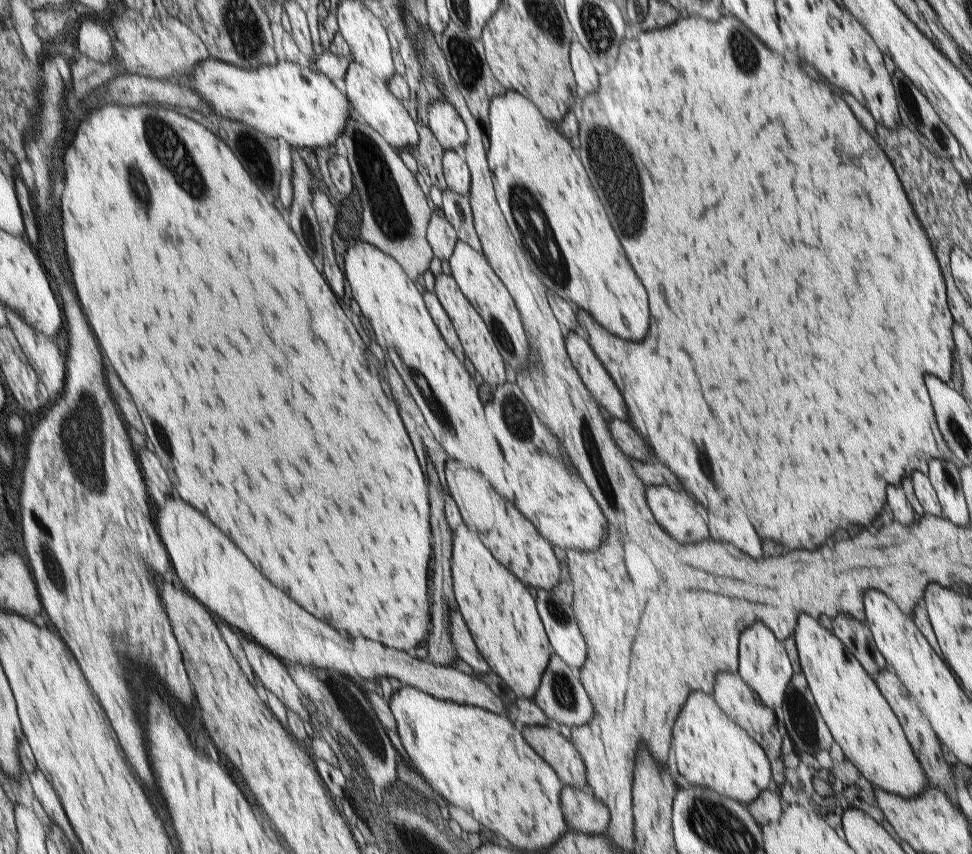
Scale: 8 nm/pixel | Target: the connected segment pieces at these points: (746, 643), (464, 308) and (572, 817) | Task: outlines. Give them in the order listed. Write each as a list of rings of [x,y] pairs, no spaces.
[[[760,620],[754,622],[746,632],[740,636],[740,668],[738,668],[742,680],[755,692],[759,699],[775,711],[779,710],[784,702],[786,690],[794,676],[791,660],[788,658],[785,646],[778,642],[778,638],[766,628]]]
[[[438,274],[435,276],[435,288],[436,298],[440,301],[442,308],[452,318],[453,327],[457,331],[458,338],[461,340],[465,356],[468,356],[470,362],[477,370],[479,381],[486,382],[490,388],[496,388],[506,384],[506,372],[504,371],[504,357],[501,355],[500,349],[496,346],[496,341],[492,336],[490,330],[484,320],[464,294],[460,290],[456,280],[453,276],[446,276],[446,274]]]
[[[563,785],[561,805],[568,830],[582,834],[607,836],[610,813],[606,804],[596,800],[590,785],[584,790]]]

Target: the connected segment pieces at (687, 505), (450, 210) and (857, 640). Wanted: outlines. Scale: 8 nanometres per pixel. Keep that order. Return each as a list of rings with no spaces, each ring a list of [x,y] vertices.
[[[649,486],[645,497],[658,525],[678,544],[696,544],[708,538],[706,518],[686,492],[676,492],[668,486]]]
[[[453,190],[442,191],[442,210],[448,222],[456,231],[457,238],[483,254],[483,248],[473,222],[473,212],[469,197]]]
[[[838,614],[832,619],[832,628],[838,640],[873,679],[880,674],[880,670],[888,668],[885,658],[874,642],[870,628],[865,623],[850,615]]]

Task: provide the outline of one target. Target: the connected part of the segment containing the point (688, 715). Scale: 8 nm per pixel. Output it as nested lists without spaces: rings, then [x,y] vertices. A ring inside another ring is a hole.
[[[690,692],[674,722],[672,744],[676,768],[690,784],[706,786],[708,790],[737,800],[747,807],[768,790],[770,764],[766,753],[752,736],[748,736],[748,732],[744,732],[722,712],[710,694]]]

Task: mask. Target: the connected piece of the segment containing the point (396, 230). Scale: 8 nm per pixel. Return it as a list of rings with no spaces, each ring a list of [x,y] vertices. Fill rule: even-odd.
[[[357,116],[350,119],[343,132],[343,140],[354,170],[354,186],[358,188],[362,200],[360,240],[375,245],[392,256],[408,278],[417,280],[430,270],[430,262],[435,254],[426,234],[432,210],[416,176],[406,167],[400,152]]]

